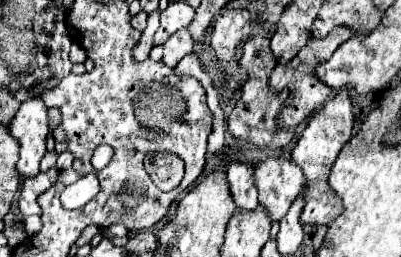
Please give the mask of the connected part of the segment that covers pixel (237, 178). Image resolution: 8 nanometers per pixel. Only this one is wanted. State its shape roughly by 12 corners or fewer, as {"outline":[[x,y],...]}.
{"outline":[[230,162],[226,174],[236,208],[254,210],[254,168]]}

